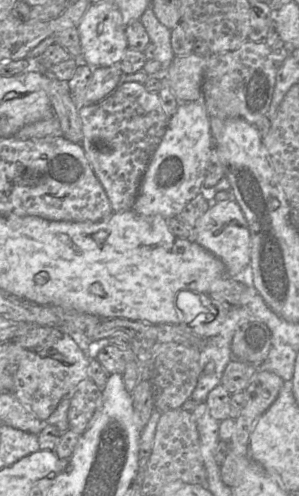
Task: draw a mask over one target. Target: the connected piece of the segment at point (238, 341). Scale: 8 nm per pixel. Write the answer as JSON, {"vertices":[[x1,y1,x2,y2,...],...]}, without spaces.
{"vertices":[[259,321,242,324,234,333,230,345,235,359,246,361,257,369,265,362,270,347,270,330]]}

